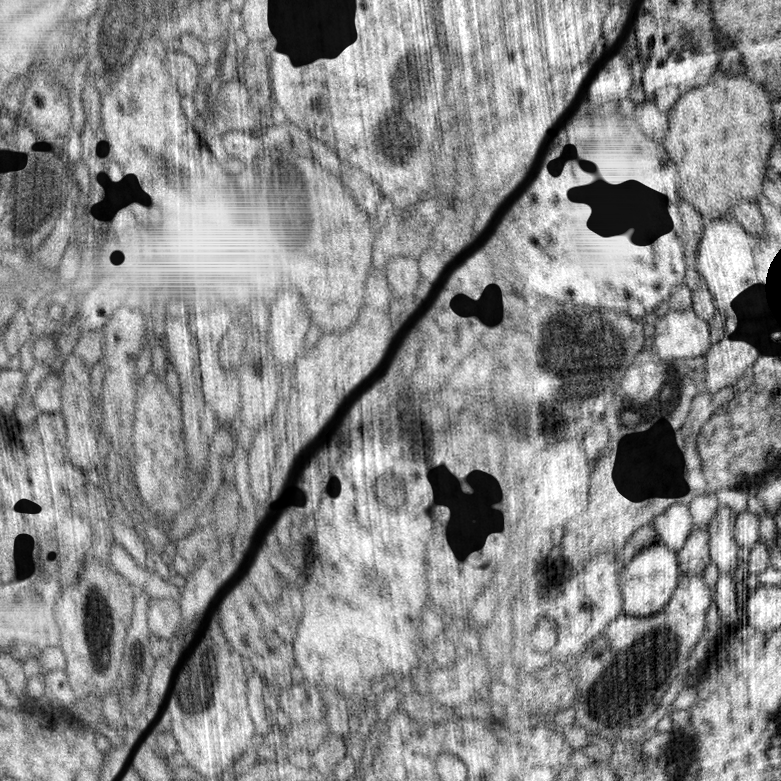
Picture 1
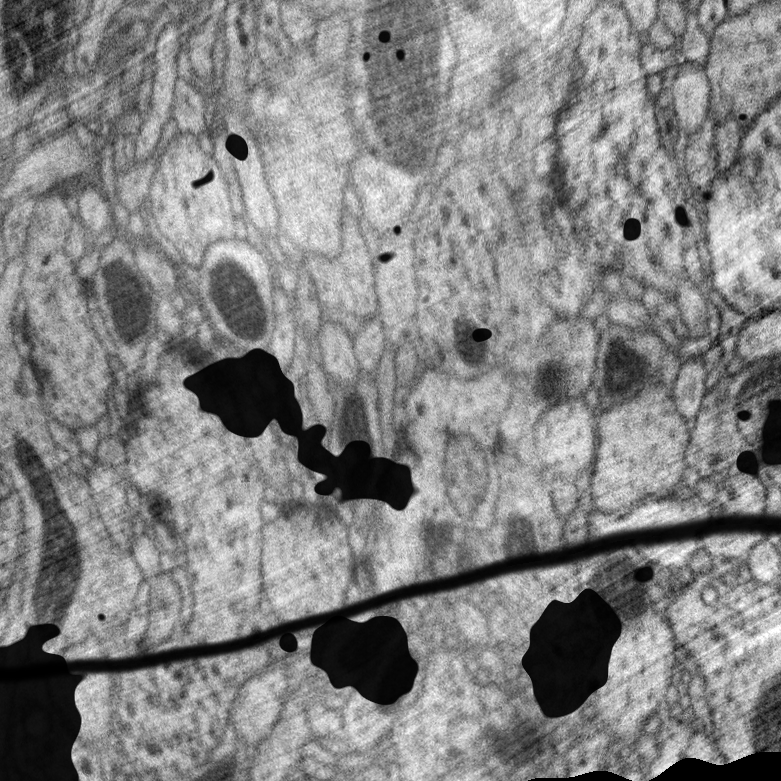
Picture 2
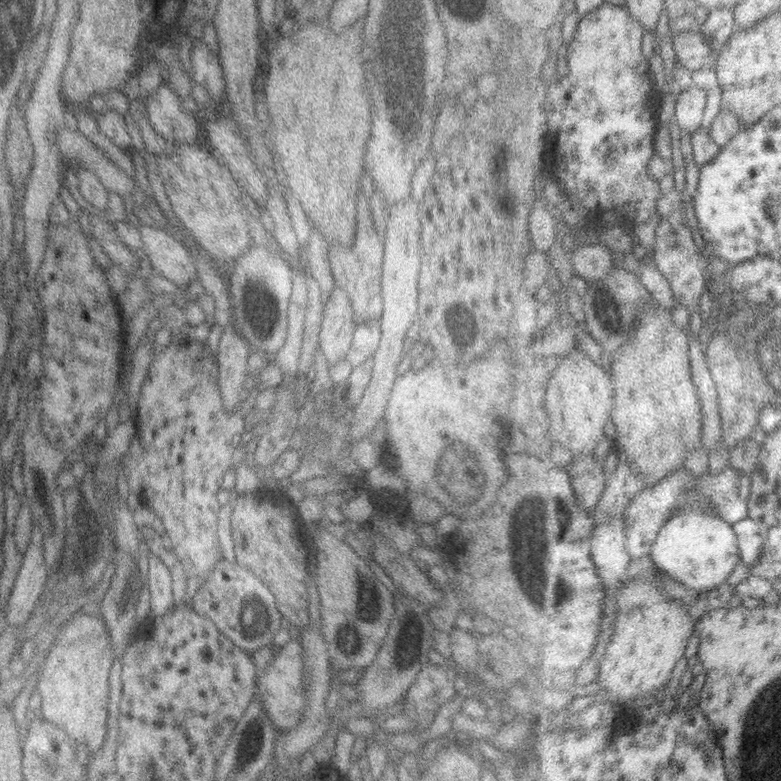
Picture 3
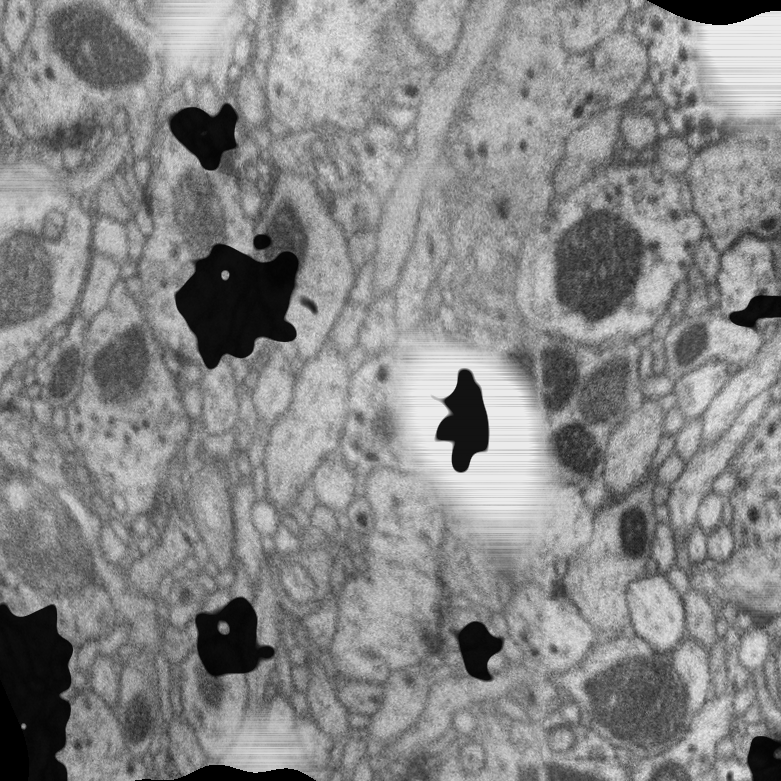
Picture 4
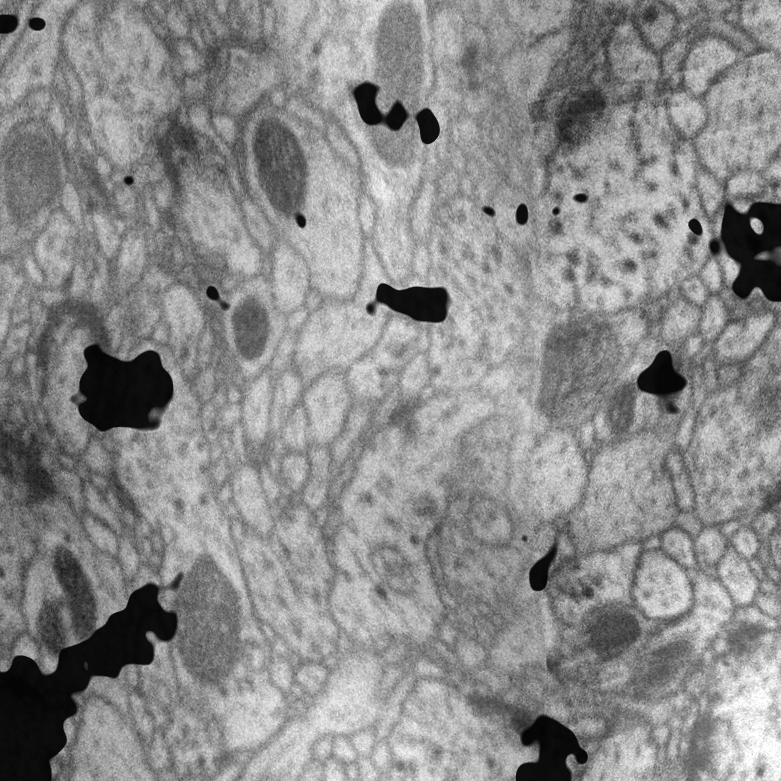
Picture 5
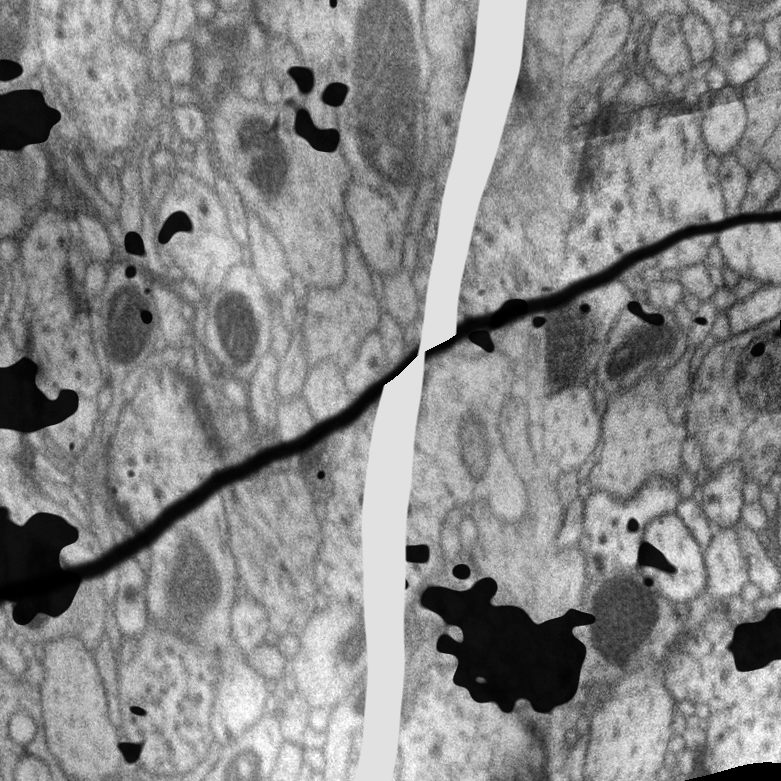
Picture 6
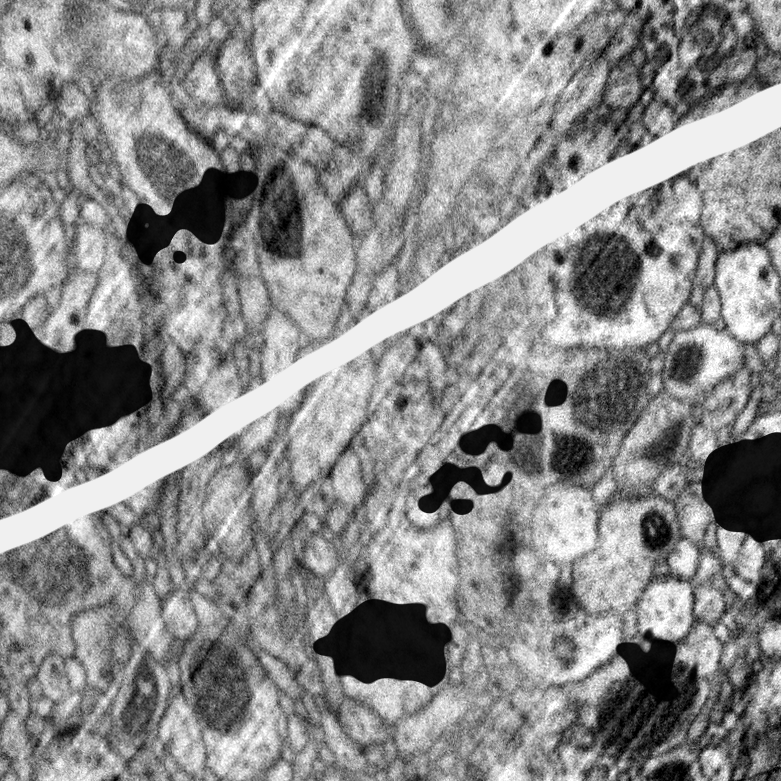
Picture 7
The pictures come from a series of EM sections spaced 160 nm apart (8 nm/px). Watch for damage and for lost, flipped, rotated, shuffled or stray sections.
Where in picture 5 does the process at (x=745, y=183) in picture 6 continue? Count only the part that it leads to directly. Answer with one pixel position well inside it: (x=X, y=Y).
(x=713, y=191)

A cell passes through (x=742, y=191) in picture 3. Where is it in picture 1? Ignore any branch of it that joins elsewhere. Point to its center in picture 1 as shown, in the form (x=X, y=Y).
(x=751, y=277)

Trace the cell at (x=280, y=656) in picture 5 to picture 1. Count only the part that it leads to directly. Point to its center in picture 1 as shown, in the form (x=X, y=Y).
(x=255, y=707)

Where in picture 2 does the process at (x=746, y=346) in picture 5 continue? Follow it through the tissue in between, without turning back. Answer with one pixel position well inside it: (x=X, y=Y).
(x=770, y=336)

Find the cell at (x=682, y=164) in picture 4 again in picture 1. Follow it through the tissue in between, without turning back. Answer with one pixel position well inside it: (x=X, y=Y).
(x=649, y=118)

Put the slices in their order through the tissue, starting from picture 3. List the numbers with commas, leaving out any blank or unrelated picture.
3, 2, 6, 5, 1, 7, 4

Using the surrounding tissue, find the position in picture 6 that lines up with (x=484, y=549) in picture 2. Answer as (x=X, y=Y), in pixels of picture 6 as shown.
(x=494, y=519)

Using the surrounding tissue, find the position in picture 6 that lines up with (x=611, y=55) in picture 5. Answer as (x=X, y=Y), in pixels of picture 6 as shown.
(x=646, y=72)

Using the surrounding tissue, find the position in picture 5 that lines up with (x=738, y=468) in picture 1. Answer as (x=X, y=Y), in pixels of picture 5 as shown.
(x=730, y=495)

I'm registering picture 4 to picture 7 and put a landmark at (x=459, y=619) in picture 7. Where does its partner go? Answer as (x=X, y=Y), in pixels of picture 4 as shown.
(x=455, y=592)

